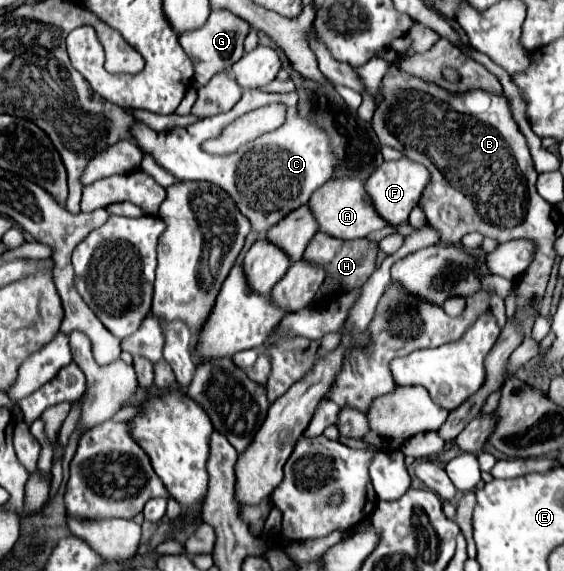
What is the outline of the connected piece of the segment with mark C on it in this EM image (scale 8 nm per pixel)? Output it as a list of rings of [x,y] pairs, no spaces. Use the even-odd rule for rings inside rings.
[[[244,91],[242,99],[228,113],[198,119],[192,125],[174,127],[160,133],[144,123],[136,123],[130,127],[130,135],[142,153],[152,155],[154,161],[168,173],[172,173],[178,181],[212,181],[228,191],[240,211],[244,211],[244,215],[250,219],[252,229],[262,235],[290,211],[306,205],[310,195],[332,177],[336,165],[336,157],[328,147],[328,135],[324,135],[324,131],[320,131],[314,123],[300,119],[296,103],[296,93],[274,95],[264,91]],[[270,103],[286,105],[286,121],[276,131],[254,139],[232,155],[208,155],[200,149],[202,141],[218,137],[220,131],[234,119],[242,117],[250,109],[258,109]]]

